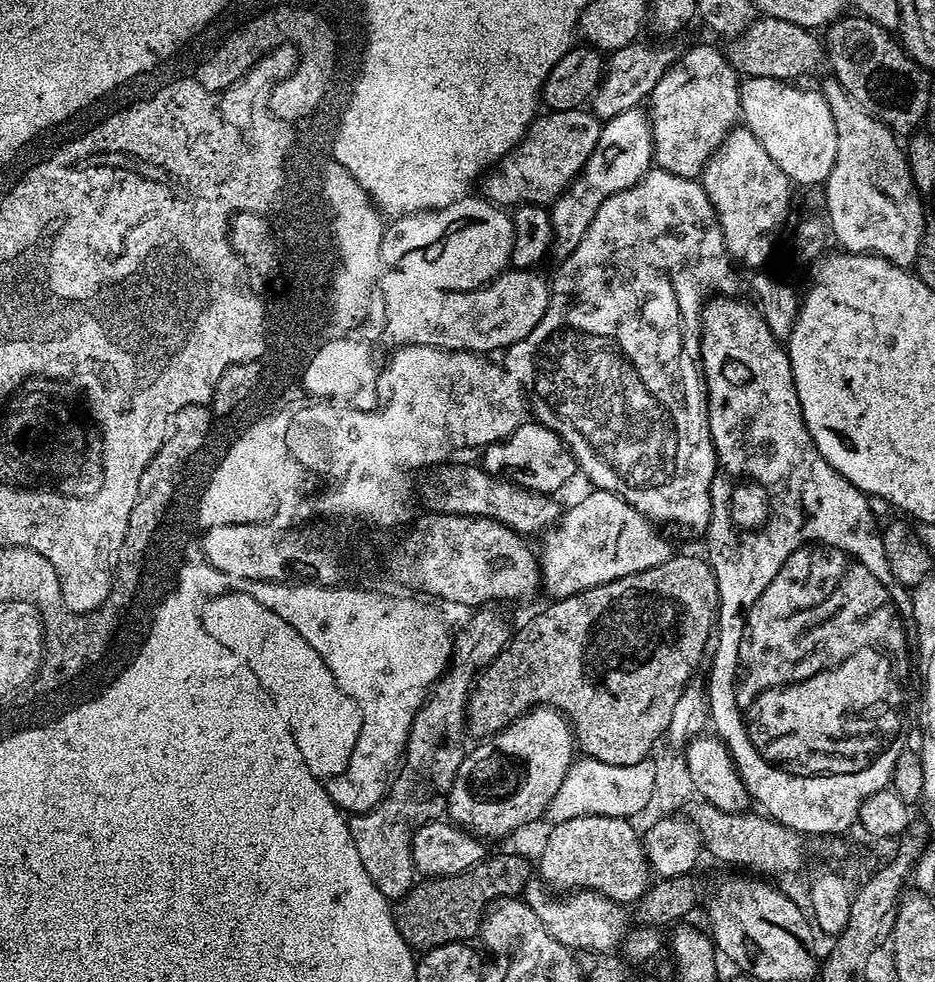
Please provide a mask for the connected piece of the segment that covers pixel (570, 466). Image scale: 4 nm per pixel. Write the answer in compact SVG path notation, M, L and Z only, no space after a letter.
M535 422L520 424L518 430L514 430L514 434L510 434L500 443L487 445L482 455L484 455L482 467L485 472L499 479L509 480L526 491L556 494L563 483L569 481L570 476L578 472L578 461L572 457L572 451L564 445L562 438L558 438L554 430Z

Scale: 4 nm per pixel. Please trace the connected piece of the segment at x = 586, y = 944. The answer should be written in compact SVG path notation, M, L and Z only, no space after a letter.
M539 876L528 879L526 887L528 890L522 890L520 895L524 904L530 906L534 914L542 920L546 932L571 951L613 951L628 932L630 923L628 924L627 909L598 892L577 891L571 893L568 902L562 904L551 900L551 891Z

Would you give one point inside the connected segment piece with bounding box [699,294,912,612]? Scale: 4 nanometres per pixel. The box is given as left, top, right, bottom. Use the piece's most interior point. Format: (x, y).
(772, 491)

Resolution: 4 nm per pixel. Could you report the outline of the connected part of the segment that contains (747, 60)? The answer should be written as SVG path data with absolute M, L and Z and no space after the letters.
M761 15L753 19L747 32L731 41L732 49L726 56L741 77L757 76L789 82L799 81L799 76L808 76L826 60L826 49L821 37L813 29L803 28L794 22Z

